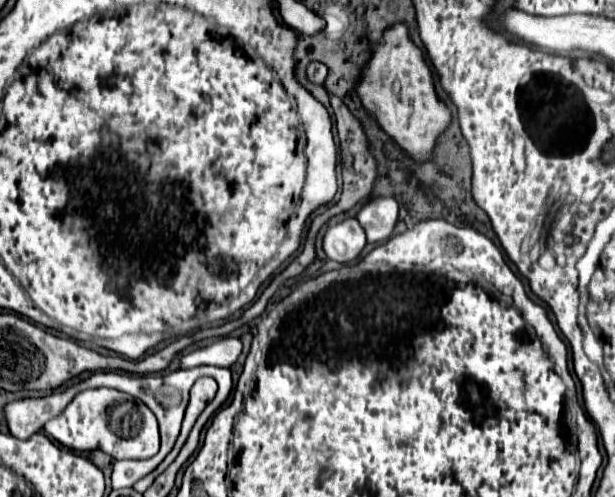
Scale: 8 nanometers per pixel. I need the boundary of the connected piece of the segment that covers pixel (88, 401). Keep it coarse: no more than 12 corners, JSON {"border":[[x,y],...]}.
{"border":[[112,388],[80,392],[44,432],[66,448],[152,458],[158,422]]}

